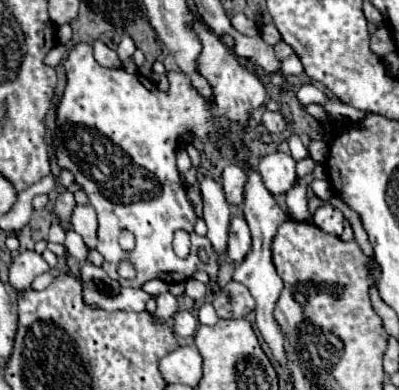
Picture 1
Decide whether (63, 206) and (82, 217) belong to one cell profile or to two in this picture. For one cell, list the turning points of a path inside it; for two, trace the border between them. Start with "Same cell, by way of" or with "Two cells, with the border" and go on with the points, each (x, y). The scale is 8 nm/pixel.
Two cells, with the border (69, 228), (75, 206), (77, 205)

